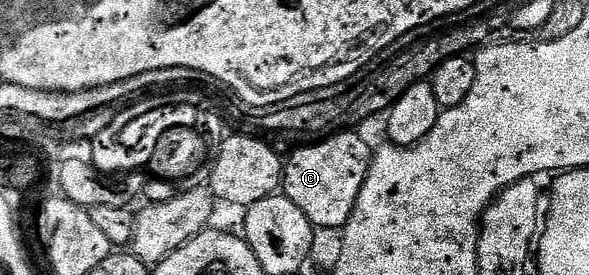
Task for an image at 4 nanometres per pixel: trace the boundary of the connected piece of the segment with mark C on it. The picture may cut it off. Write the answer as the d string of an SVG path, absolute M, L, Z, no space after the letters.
M344 130L335 133L331 137L326 137L319 141L321 143L308 144L296 147L296 151L286 159L283 170L282 193L287 196L291 202L307 218L311 224L320 231L323 230L341 230L347 224L348 218L351 217L352 208L356 204L357 194L360 193L361 186L368 176L369 166L371 165L371 157L373 155L372 145L356 131Z

